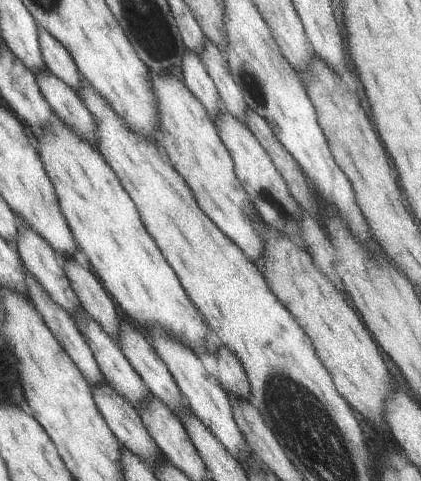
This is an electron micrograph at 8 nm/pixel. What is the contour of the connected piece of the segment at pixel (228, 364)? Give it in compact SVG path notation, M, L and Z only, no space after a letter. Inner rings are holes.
M225 344L218 347L217 357L217 379L223 386L229 397L249 397L250 385L239 358Z

